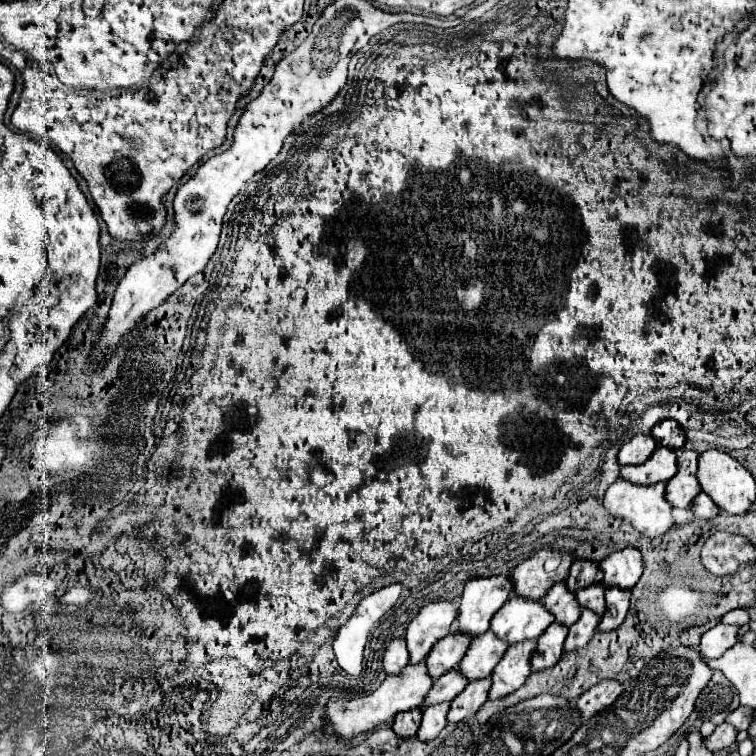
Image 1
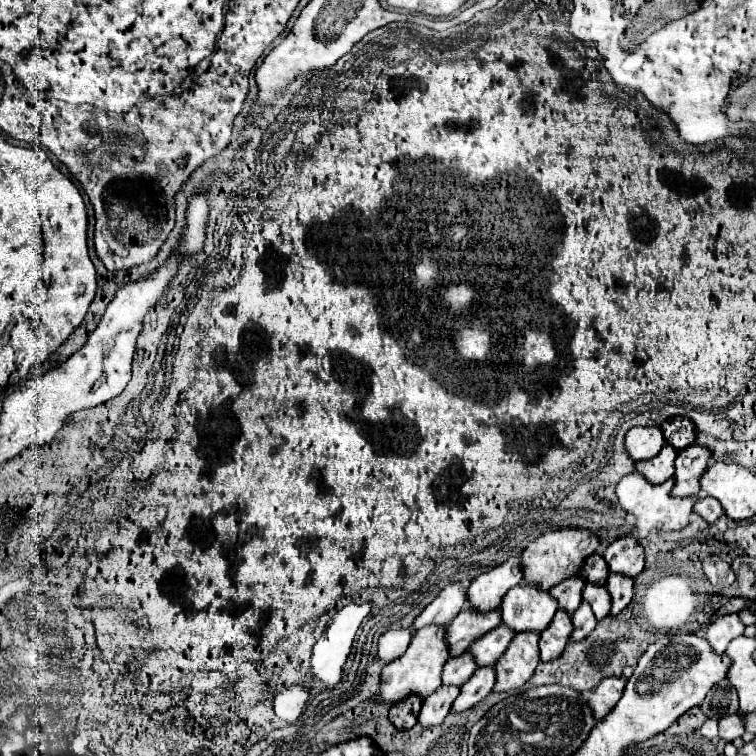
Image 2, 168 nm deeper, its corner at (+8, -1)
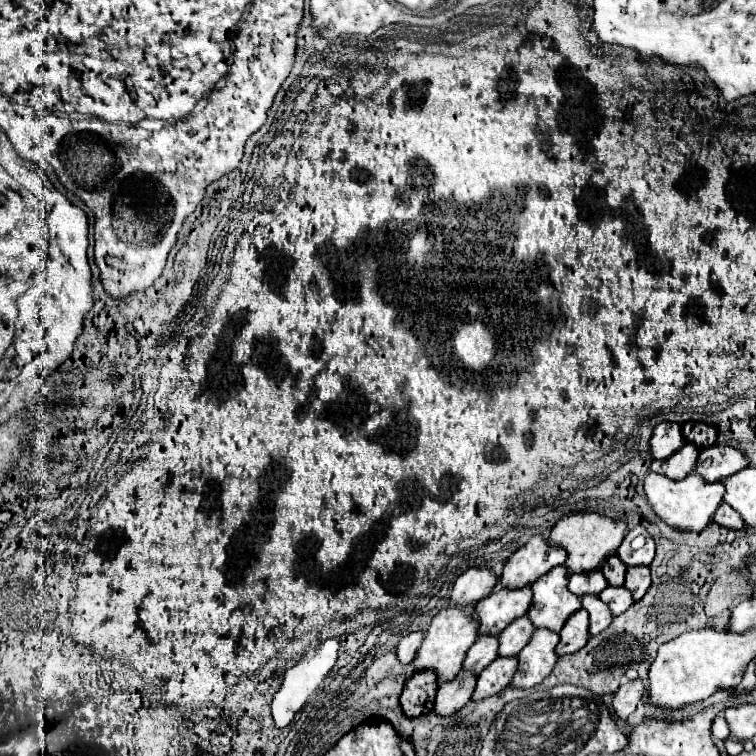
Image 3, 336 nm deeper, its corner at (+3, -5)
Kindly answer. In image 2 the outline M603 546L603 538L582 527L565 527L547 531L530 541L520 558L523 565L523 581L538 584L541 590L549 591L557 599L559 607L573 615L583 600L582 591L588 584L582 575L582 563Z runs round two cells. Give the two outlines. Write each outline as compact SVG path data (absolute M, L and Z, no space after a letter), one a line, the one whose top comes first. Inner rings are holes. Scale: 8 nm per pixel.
M565 527L547 531L539 538L530 541L520 558L523 565L523 581L527 584L538 584L541 590L549 591L551 587L576 576L582 571L582 563L603 546L603 538L582 527Z
M582 573L567 578L564 582L551 587L549 592L557 599L559 607L565 609L567 613L573 615L575 610L581 605L583 600L582 591L588 584Z

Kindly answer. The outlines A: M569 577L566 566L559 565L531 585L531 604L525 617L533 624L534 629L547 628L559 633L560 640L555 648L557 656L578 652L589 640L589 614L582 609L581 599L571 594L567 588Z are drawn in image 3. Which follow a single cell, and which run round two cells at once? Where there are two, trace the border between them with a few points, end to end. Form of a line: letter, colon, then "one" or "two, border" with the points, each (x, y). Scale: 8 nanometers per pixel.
A: two, border (581, 609), (577, 609), (564, 622), (559, 633)

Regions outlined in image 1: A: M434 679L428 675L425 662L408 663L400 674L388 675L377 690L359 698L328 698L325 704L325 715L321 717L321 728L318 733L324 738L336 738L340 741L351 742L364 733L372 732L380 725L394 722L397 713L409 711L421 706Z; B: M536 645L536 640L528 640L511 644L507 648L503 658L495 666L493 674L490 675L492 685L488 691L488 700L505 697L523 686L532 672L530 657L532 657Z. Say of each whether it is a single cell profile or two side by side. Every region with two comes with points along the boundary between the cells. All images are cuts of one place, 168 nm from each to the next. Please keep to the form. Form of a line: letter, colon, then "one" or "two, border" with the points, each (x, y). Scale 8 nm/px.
A: one
B: one

